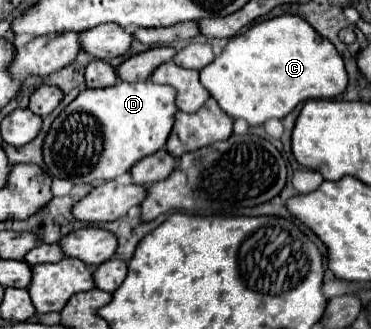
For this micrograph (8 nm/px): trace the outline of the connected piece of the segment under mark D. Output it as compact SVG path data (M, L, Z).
M117 81L105 89L85 89L71 101L53 121L49 133L43 141L43 161L45 171L51 177L71 179L73 183L89 183L99 185L103 181L115 179L127 173L139 159L157 153L165 147L165 141L175 123L175 91L169 85L157 85L151 81L141 83L125 83Z

